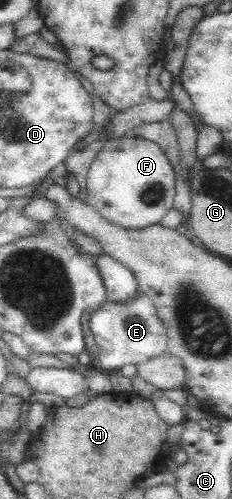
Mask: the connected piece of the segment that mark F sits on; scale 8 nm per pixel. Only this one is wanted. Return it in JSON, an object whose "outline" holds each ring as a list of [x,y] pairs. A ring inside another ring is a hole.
{"outline":[[[121,137],[107,141],[92,161],[86,175],[89,205],[107,221],[127,229],[159,224],[174,209],[175,171],[155,141]]]}

